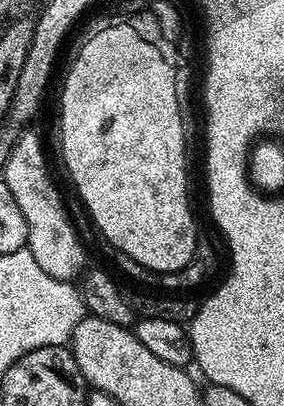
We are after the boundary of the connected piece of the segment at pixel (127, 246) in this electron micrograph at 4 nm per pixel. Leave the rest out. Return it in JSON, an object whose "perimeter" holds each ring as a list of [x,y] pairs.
{"perimeter":[[[109,23],[100,29],[80,49],[68,78],[64,81],[64,90],[60,93],[60,149],[64,152],[64,165],[76,184],[76,193],[84,200],[88,213],[100,233],[113,245],[115,252],[125,252],[131,259],[137,260],[142,267],[153,274],[178,272],[192,263],[197,256],[196,221],[192,218],[192,205],[188,202],[188,145],[184,142],[184,117],[180,114],[180,93],[176,90],[178,80],[168,70],[168,65],[160,60],[160,52],[152,52],[137,36],[131,27]]]}

